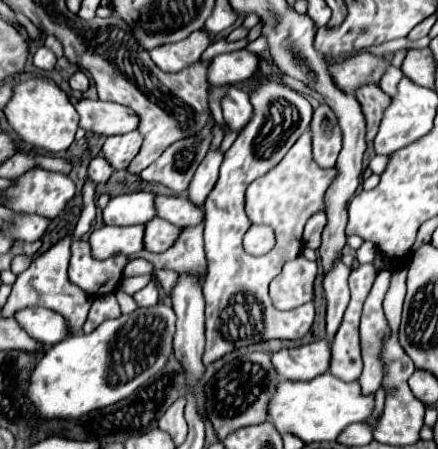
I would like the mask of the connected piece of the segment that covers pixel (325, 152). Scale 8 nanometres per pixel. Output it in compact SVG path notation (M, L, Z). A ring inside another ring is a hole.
M318 105L312 115L312 155L314 161L320 167L334 167L338 153L340 153L340 143L342 143L342 131L336 123L334 113Z

